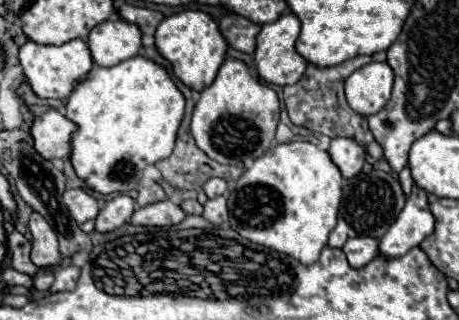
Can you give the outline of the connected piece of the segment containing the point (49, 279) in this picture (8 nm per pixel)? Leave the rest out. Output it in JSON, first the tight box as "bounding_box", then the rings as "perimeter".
{"bounding_box":[33,270,53,290],"perimeter":[[[41,270],[39,274],[33,276],[33,284],[35,284],[35,290],[49,290],[49,286],[53,284],[53,274]]]}

